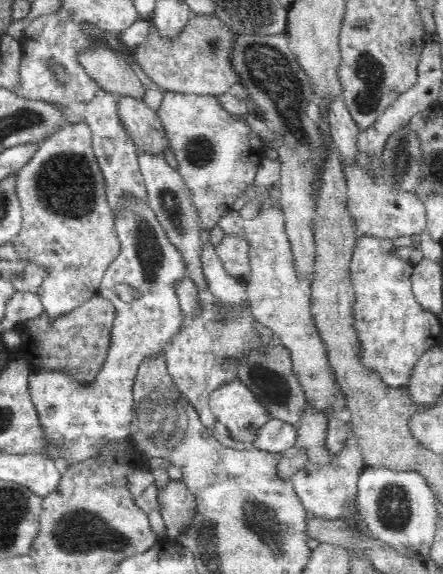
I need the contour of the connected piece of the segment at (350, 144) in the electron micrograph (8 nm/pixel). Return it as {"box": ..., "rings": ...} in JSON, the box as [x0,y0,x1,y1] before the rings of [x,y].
{"box":[329,96,361,164],"rings":[[[342,96],[334,98],[329,113],[330,134],[338,150],[339,159],[345,164],[358,158],[358,136],[361,134]]]}

